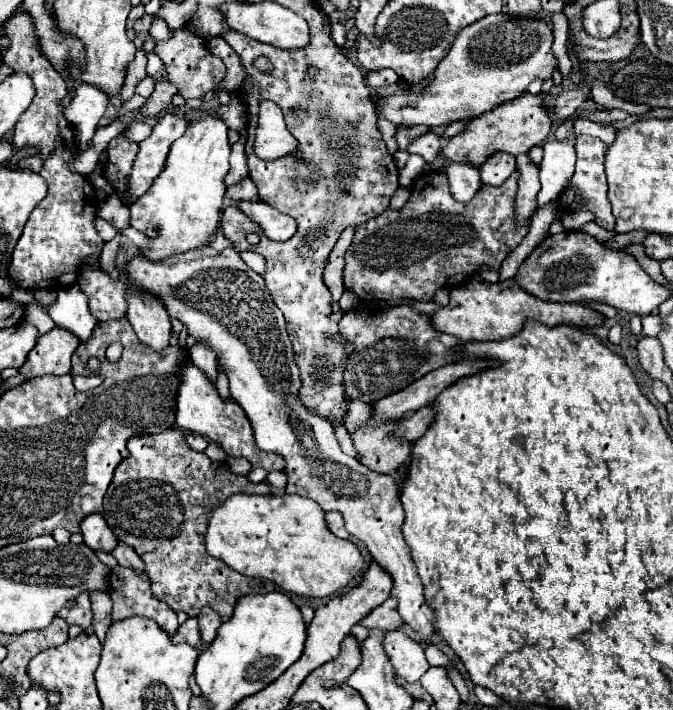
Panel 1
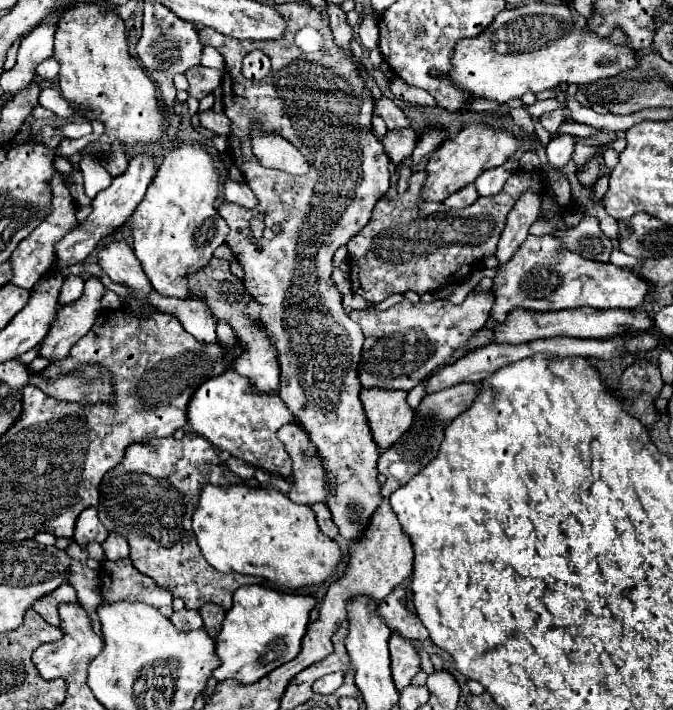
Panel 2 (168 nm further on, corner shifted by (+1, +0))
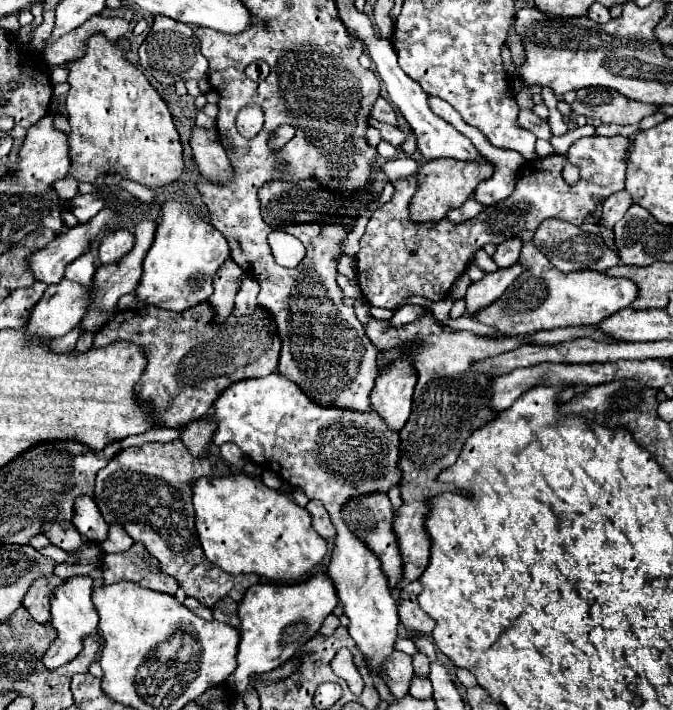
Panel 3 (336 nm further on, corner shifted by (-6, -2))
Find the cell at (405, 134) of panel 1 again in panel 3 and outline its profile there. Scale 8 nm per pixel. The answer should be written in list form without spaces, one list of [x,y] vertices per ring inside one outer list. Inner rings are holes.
[[[377,98],[375,104],[373,104],[373,110],[371,110],[371,116],[379,122],[387,122],[387,124],[397,124],[397,114],[395,114],[395,108],[385,100],[385,98]]]

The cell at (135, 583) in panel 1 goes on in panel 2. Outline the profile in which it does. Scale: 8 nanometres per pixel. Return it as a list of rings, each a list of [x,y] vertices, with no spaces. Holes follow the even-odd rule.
[[[106,560],[104,562],[104,566],[102,566],[102,598],[104,598],[104,602],[122,602],[122,600],[142,602],[142,604],[154,606],[164,616],[172,616],[172,596],[164,588],[158,588],[152,578],[138,572],[130,560],[116,560],[116,562]]]

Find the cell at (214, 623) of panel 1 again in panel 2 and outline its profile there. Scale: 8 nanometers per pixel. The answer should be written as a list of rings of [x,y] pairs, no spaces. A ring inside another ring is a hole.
[[[204,604],[200,608],[200,616],[204,620],[204,630],[208,632],[208,636],[216,638],[218,632],[220,632],[220,626],[222,626],[222,620],[224,620],[226,612],[216,604]]]

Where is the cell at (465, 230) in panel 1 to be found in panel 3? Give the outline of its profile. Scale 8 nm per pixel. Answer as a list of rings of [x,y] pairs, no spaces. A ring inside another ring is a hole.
[[[589,136],[577,140],[565,156],[553,154],[547,158],[533,158],[531,162],[525,162],[515,192],[507,200],[487,206],[479,216],[463,224],[451,224],[447,218],[435,224],[411,222],[409,202],[417,190],[417,180],[415,176],[395,180],[393,198],[371,214],[359,242],[357,280],[365,300],[379,308],[397,308],[397,304],[409,296],[423,296],[437,302],[449,296],[453,282],[465,272],[471,254],[481,250],[487,242],[501,244],[521,230],[537,230],[537,226],[551,216],[565,218],[575,226],[581,226],[583,222],[597,224],[605,198],[625,188],[627,150],[629,138],[625,136]],[[567,160],[579,168],[579,180],[575,184],[563,180],[563,166]]]

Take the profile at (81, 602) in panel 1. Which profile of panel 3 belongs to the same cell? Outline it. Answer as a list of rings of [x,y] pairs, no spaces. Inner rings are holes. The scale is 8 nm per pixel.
[[[51,576],[51,578],[37,578],[29,586],[23,598],[23,606],[33,616],[35,622],[49,622],[49,596],[51,596],[51,590],[61,582],[63,582],[61,578]]]

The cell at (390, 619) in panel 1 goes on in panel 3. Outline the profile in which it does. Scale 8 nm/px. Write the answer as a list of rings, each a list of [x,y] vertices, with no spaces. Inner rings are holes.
[[[415,580],[409,584],[409,588],[413,588],[413,590],[405,588],[399,594],[399,618],[405,624],[405,628],[409,628],[417,634],[431,634],[435,628],[435,620],[429,614],[425,614],[417,602],[417,596],[423,590],[421,582]]]

